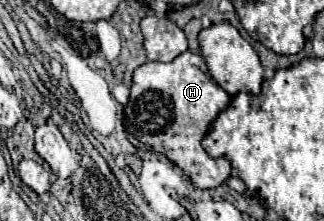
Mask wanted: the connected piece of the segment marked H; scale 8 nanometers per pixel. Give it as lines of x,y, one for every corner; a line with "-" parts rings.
183,52
173,62
147,62
133,72
131,98
125,106
125,130
143,150
167,156
177,164
195,188
217,188
231,176
231,164
203,152
201,140
209,134
215,118
229,106
231,96
211,78
201,54

